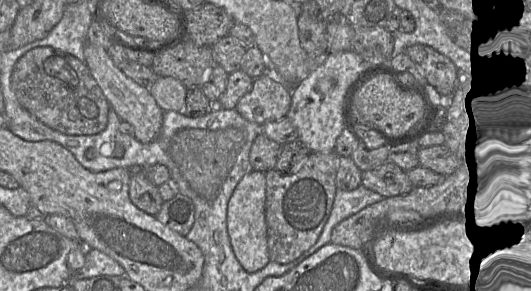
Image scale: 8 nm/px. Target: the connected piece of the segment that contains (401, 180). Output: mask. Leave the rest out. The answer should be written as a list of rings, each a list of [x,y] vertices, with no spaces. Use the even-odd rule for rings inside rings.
[[[387,161],[378,168],[362,172],[362,185],[384,198],[404,195],[414,188],[406,172]]]

